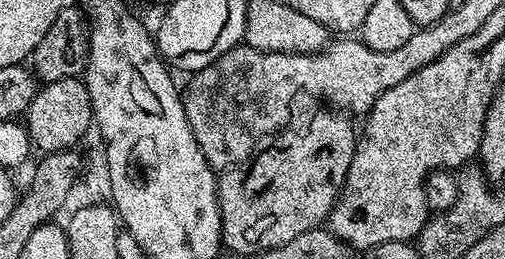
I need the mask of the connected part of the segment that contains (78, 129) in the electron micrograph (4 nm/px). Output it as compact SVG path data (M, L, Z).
M64 78L51 84L42 84L26 107L24 123L30 133L30 143L39 153L65 152L73 149L74 144L89 128L92 128L94 111L88 98L86 81L82 78Z

